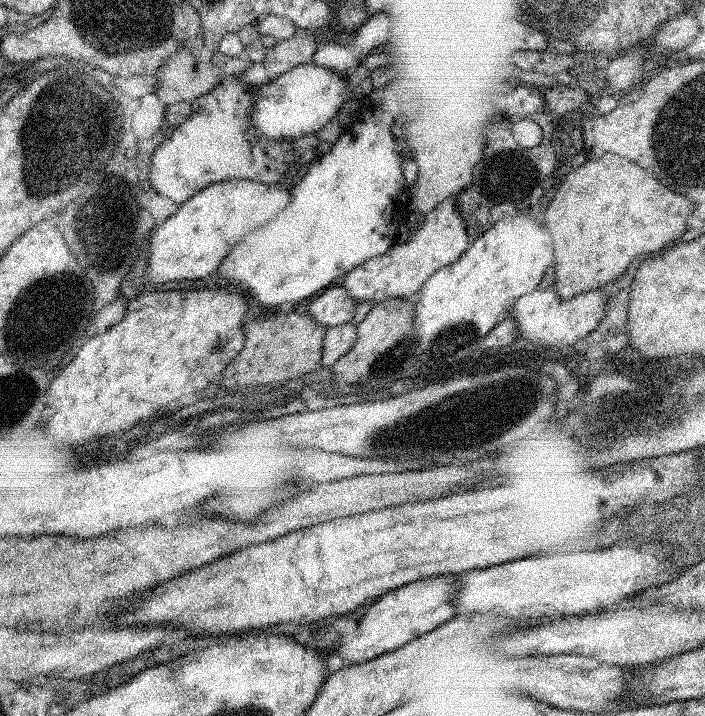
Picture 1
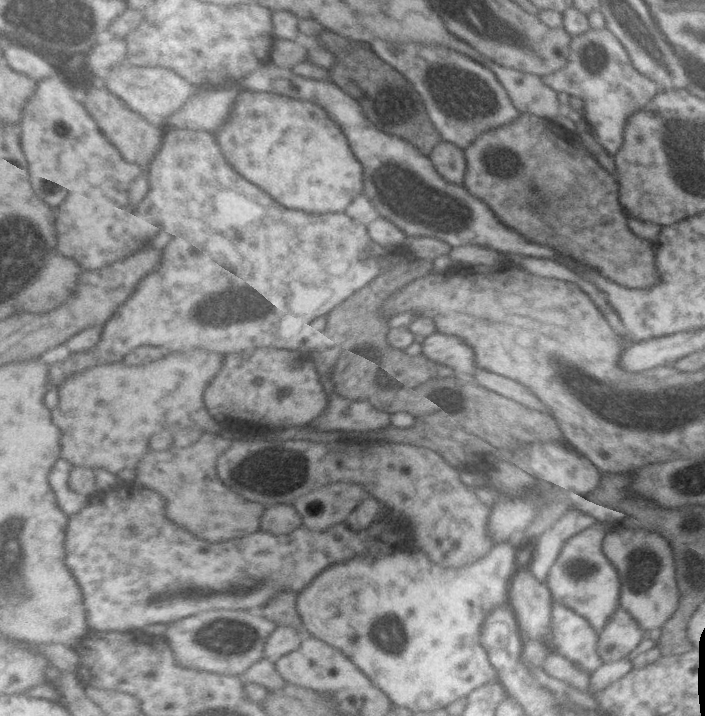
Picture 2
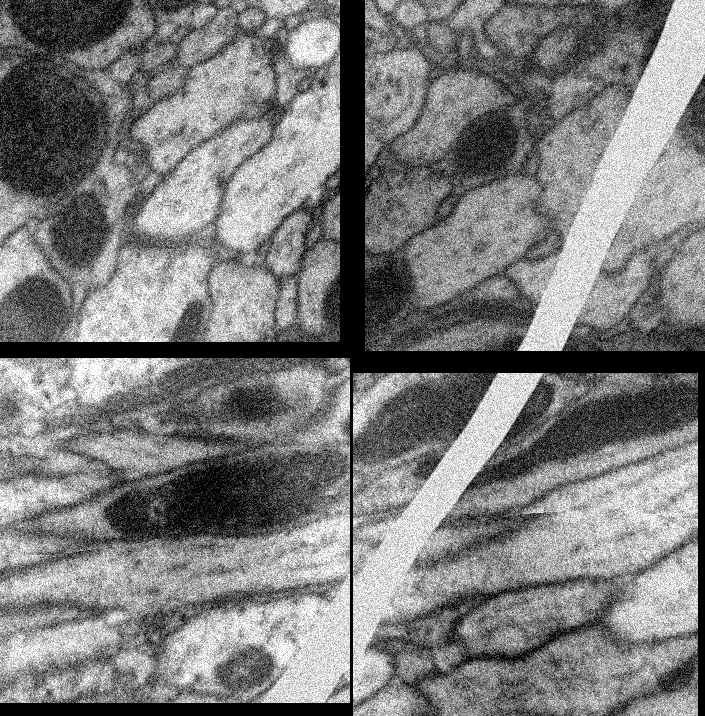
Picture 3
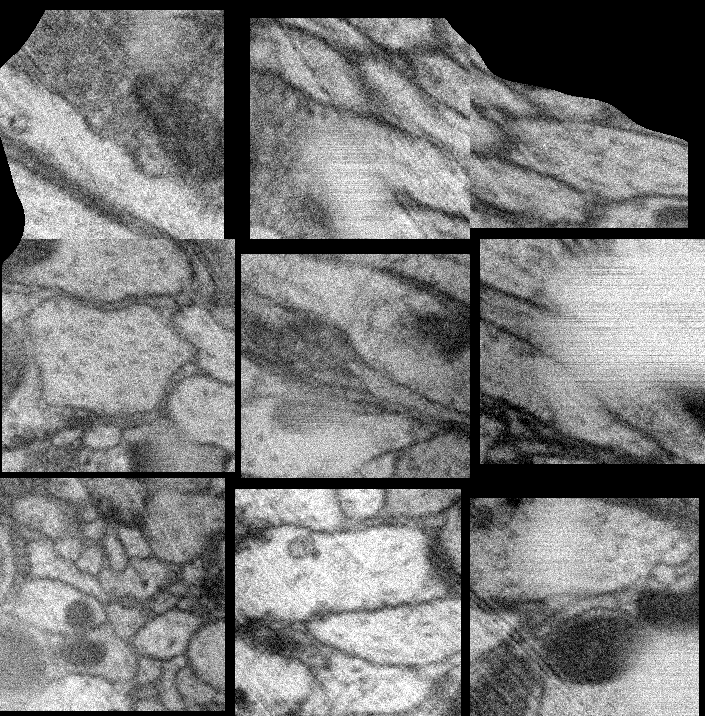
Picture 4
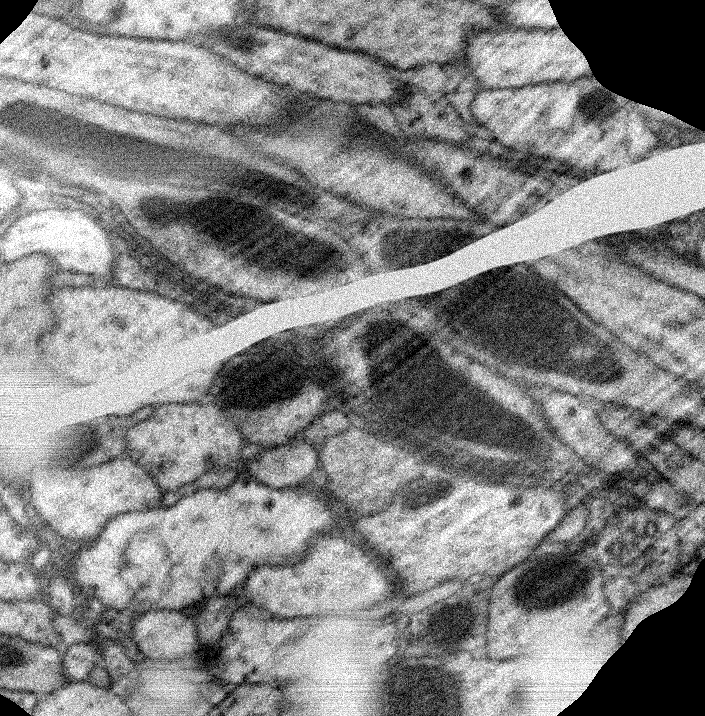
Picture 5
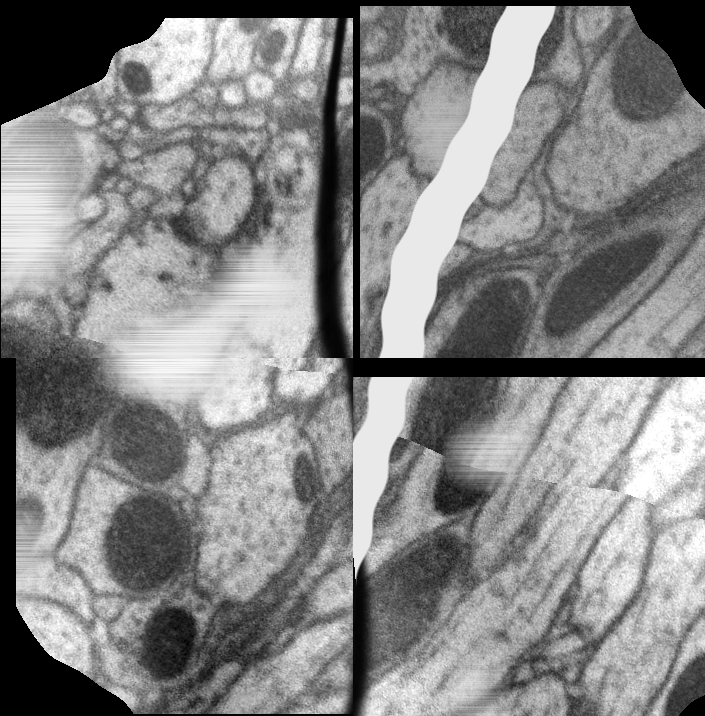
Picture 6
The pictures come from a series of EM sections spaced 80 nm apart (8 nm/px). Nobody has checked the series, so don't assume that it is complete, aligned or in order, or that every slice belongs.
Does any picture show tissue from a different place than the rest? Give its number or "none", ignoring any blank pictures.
2

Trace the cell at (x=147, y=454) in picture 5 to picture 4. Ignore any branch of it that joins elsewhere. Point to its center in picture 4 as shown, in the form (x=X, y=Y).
(x=304, y=499)

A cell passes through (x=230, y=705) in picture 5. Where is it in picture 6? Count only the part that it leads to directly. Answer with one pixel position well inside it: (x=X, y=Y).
(x=83, y=251)

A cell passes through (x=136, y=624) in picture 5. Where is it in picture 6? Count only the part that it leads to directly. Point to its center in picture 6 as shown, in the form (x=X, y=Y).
(x=226, y=196)

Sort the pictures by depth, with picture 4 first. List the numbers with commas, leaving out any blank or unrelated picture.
4, 1, 6, 3, 5

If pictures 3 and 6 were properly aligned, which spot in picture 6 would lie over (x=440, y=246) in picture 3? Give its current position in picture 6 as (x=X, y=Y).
(x=365, y=244)

